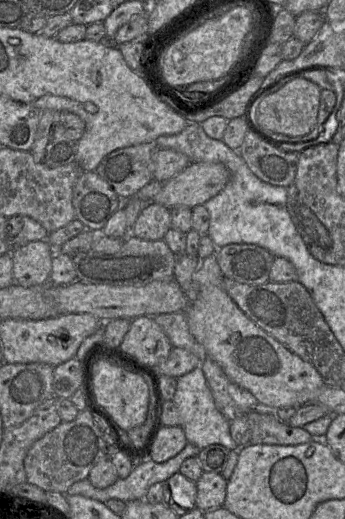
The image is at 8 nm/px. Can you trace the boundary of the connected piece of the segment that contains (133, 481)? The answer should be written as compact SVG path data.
M187 442L181 452L165 462L156 463L145 458L135 463L126 478L118 478L115 483L106 488L96 488L86 478L72 484L66 495L82 495L104 503L113 498L124 502L144 499L153 484L167 481L173 474L179 472L185 459L197 456L199 450L198 447Z

